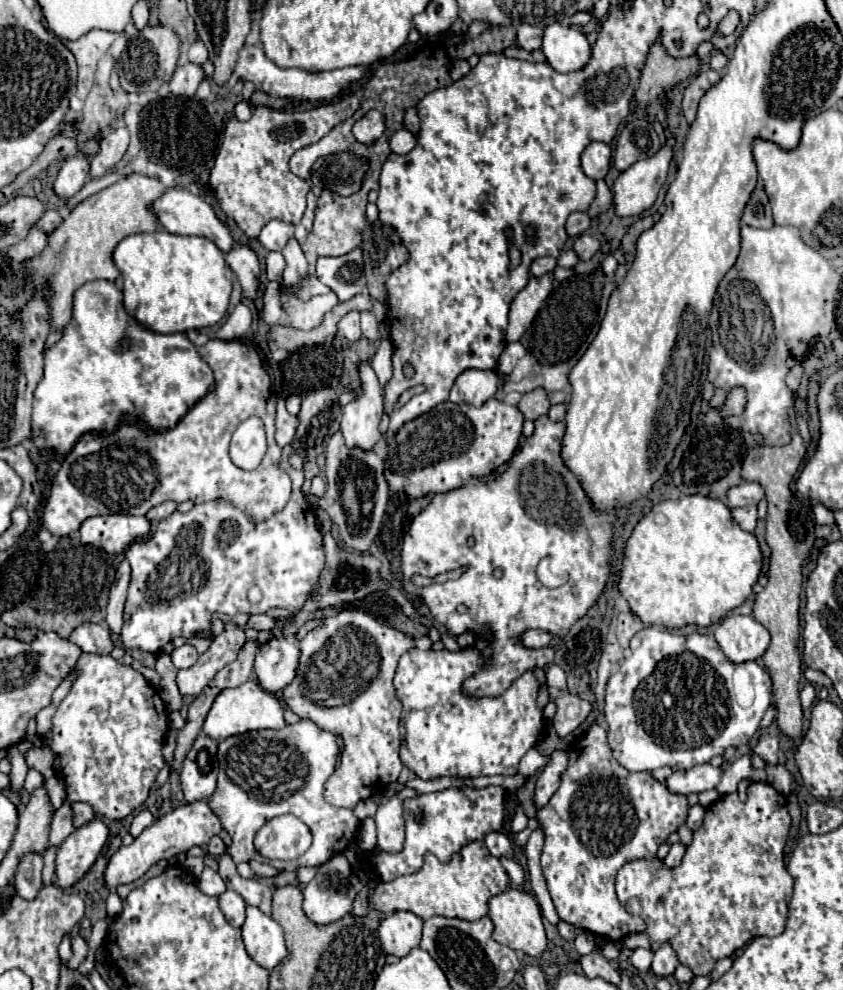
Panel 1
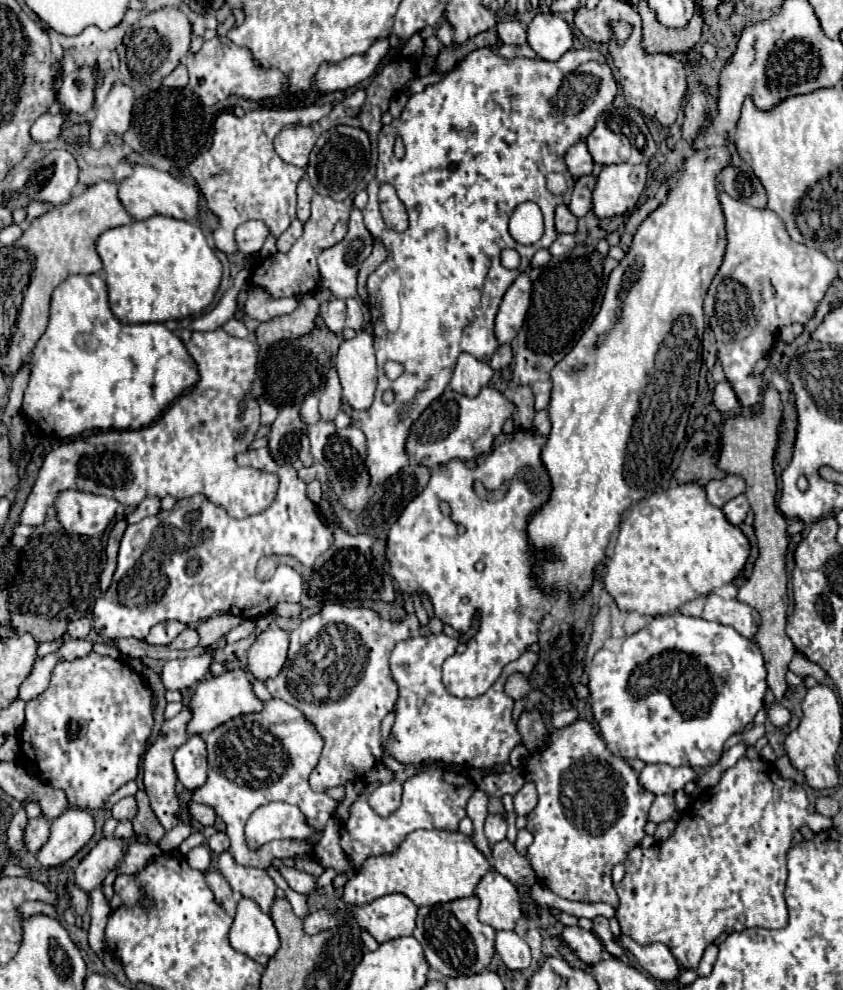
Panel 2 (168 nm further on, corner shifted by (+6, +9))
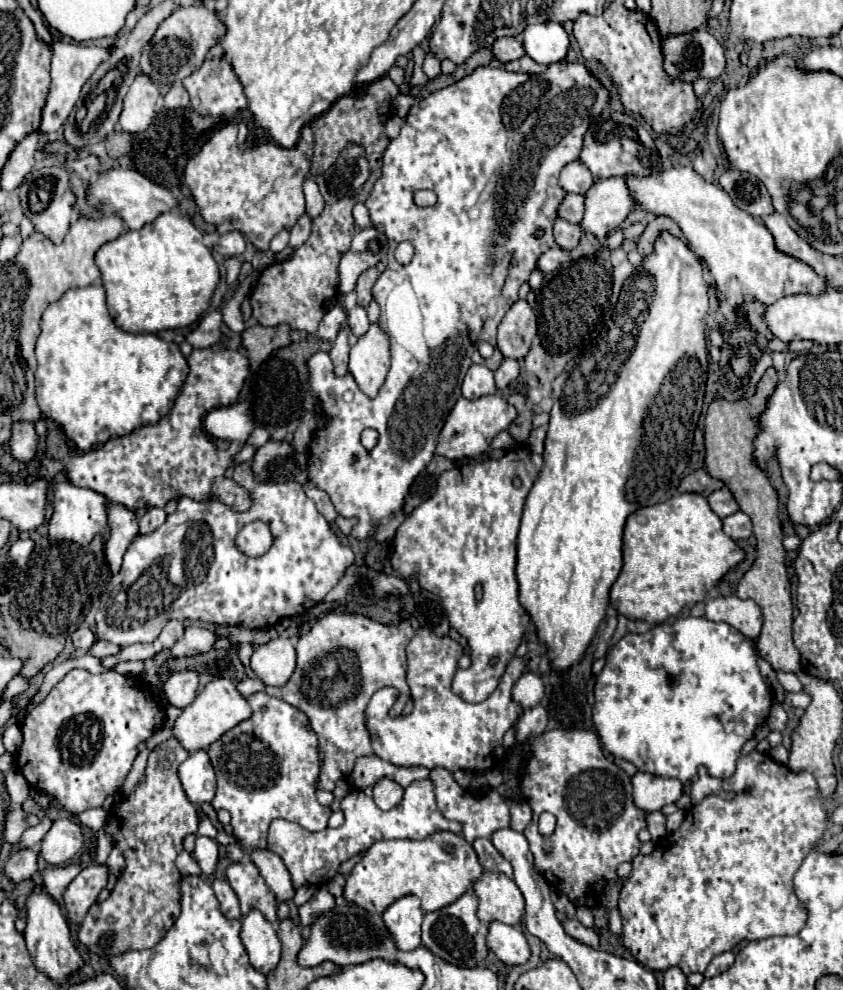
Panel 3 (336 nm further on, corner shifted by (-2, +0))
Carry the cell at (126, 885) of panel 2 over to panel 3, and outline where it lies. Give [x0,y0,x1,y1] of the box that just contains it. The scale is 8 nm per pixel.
[78,738,198,958]

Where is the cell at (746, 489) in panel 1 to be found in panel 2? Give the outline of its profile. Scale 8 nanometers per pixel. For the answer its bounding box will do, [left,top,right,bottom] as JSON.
[706,475,746,507]

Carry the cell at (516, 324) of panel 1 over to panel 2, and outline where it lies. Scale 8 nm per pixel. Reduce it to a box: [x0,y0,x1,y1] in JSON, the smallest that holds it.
[496,273,532,343]

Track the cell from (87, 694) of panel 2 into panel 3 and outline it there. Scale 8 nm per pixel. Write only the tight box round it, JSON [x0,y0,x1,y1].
[16,670,164,812]

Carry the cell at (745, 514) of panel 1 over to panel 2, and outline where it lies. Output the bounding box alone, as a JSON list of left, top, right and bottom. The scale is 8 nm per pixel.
[722,495,750,525]

